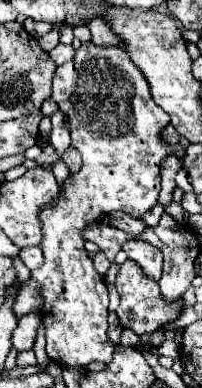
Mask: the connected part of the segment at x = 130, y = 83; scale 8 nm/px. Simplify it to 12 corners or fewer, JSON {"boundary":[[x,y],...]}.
{"boundary":[[114,46],[56,68],[82,168],[40,210],[46,352],[108,366],[82,230],[156,206],[170,118]]}

